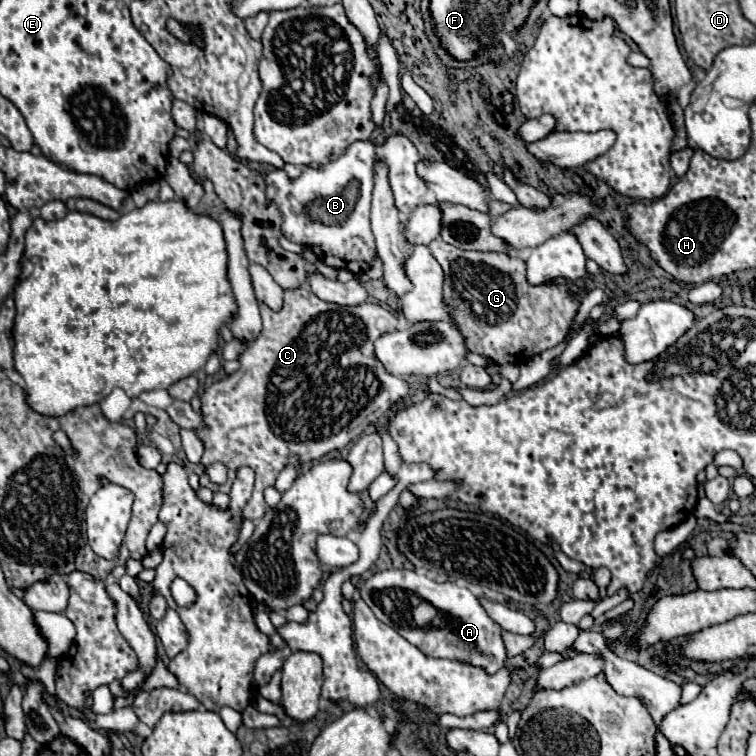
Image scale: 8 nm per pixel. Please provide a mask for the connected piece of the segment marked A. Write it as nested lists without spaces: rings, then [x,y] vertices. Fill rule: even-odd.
[[[386,569],[386,571],[376,571],[372,577],[360,583],[358,587],[362,601],[376,613],[376,617],[396,629],[402,637],[406,637],[412,645],[416,645],[422,653],[428,657],[444,657],[444,659],[458,659],[466,661],[476,667],[484,667],[488,673],[496,673],[500,667],[508,663],[510,669],[524,667],[526,661],[522,655],[508,659],[506,657],[506,647],[502,643],[502,627],[488,617],[480,601],[466,589],[460,587],[452,581],[446,583],[436,583],[430,577],[416,573],[416,571],[400,571],[400,569]],[[412,599],[418,601],[414,607],[422,601],[428,601],[440,611],[440,625],[428,625],[428,627],[418,627],[412,619]],[[452,617],[452,619],[450,619]],[[446,623],[446,625],[444,625]]]

